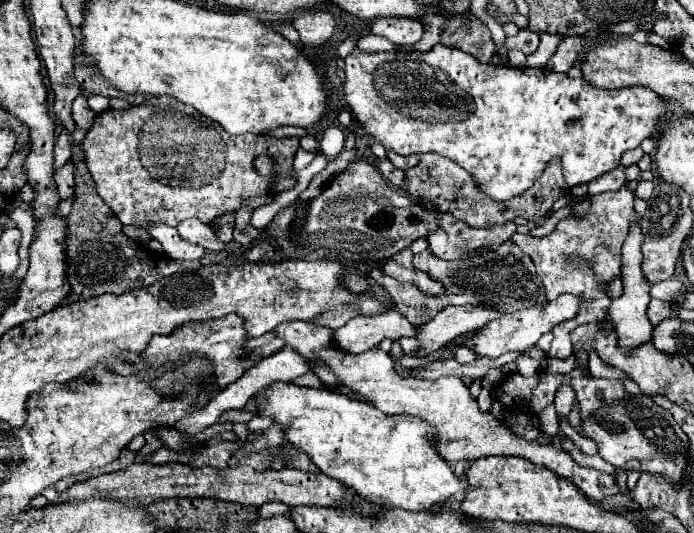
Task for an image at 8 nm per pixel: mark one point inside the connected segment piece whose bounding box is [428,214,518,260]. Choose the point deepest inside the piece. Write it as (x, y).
(453, 239)

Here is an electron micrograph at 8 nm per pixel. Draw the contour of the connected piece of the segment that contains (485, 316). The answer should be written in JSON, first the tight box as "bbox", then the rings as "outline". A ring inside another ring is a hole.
{"bbox":[418,306,506,356],"outline":[[[446,306],[436,318],[426,322],[426,326],[420,326],[418,340],[422,344],[422,356],[438,350],[464,332],[482,328],[484,322],[500,318],[500,314],[506,312],[490,310],[490,306]]]}

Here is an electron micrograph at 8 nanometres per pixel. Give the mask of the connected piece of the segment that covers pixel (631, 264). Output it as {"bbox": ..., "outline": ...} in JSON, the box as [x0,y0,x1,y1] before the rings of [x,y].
{"bbox":[606,222,652,354],"outline":[[[634,222],[630,226],[630,234],[622,246],[622,294],[610,302],[610,310],[606,310],[606,320],[614,324],[614,330],[618,334],[618,346],[624,354],[630,354],[630,350],[650,342],[652,338],[652,324],[648,320],[646,308],[650,302],[650,282],[642,278],[642,228],[640,222]]]}

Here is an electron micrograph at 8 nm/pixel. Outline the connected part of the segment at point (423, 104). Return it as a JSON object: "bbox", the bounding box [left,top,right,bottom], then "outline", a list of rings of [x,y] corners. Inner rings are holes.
{"bbox":[344,46,666,202],"outline":[[[434,46],[432,50],[428,52],[414,52],[414,50],[406,50],[406,52],[378,52],[378,54],[364,54],[364,52],[358,52],[354,50],[352,54],[346,56],[346,82],[344,82],[344,92],[346,92],[346,100],[356,116],[356,120],[360,124],[366,126],[366,130],[384,144],[384,148],[388,150],[394,150],[402,156],[410,156],[410,154],[424,154],[424,152],[436,152],[436,154],[442,154],[450,160],[454,160],[458,166],[462,166],[476,182],[478,182],[478,188],[482,188],[482,192],[490,198],[494,198],[496,202],[506,202],[522,192],[526,192],[536,180],[538,176],[542,174],[544,166],[548,160],[552,160],[554,156],[560,156],[562,158],[562,172],[564,172],[564,178],[566,178],[566,184],[572,188],[572,186],[578,186],[578,184],[586,184],[610,170],[614,170],[618,164],[620,164],[620,156],[630,150],[630,148],[636,148],[644,138],[650,138],[654,132],[656,132],[656,124],[658,124],[658,118],[662,114],[666,114],[666,108],[664,108],[664,100],[660,96],[656,96],[652,90],[648,88],[642,88],[642,86],[632,86],[632,88],[616,88],[616,90],[604,90],[604,88],[596,88],[596,86],[590,86],[584,78],[570,78],[568,74],[560,74],[560,72],[552,72],[552,70],[546,70],[546,68],[530,68],[530,66],[524,66],[524,68],[514,68],[514,66],[496,66],[492,62],[478,62],[472,54],[466,54],[462,50],[454,50],[450,46]],[[570,118],[580,118],[580,122],[576,122],[574,126],[568,126],[568,120]]]}

